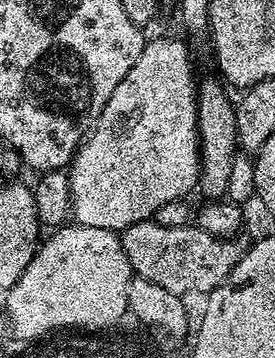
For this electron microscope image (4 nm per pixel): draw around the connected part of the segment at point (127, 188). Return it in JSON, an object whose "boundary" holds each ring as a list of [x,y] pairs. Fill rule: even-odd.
{"boundary":[[[155,38],[144,41],[141,56],[137,56],[137,64],[125,72],[125,78],[113,88],[113,96],[105,104],[105,108],[99,113],[89,133],[79,144],[79,150],[72,156],[71,165],[67,170],[67,179],[71,189],[71,218],[78,225],[89,228],[105,228],[122,232],[138,221],[150,219],[161,208],[161,204],[169,204],[169,200],[178,198],[186,199],[190,190],[194,191],[199,184],[199,133],[197,132],[197,108],[195,107],[195,91],[197,89],[197,78],[191,75],[191,58],[189,46],[178,42],[175,38]]]}

